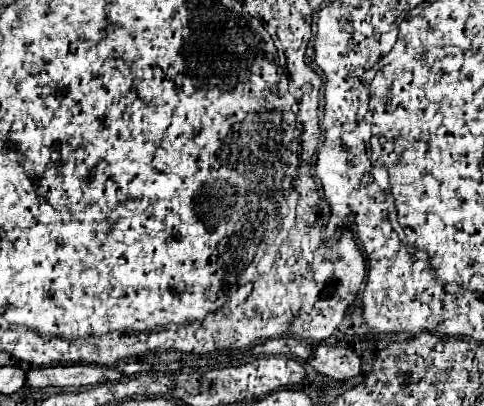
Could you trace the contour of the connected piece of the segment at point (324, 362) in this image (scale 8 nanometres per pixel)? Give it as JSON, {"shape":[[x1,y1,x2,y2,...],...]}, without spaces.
{"shape":[[319,345,319,347,315,347,313,355,309,357,309,363,321,375,327,375,327,377,333,377,339,381,351,379,351,377,359,375,359,371,361,371,359,357,351,349,341,349,341,347]]}

